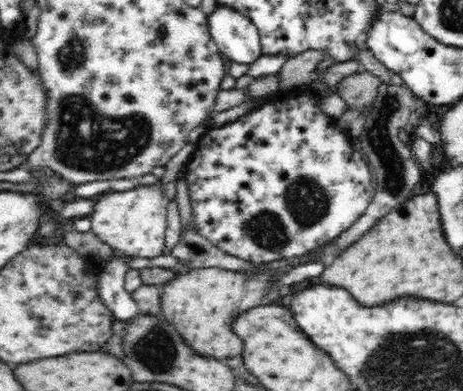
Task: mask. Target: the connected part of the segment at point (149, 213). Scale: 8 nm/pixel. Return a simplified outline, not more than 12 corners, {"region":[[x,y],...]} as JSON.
{"region":[[188,142],[152,185],[97,200],[90,230],[117,253],[165,248],[164,188],[196,148]]}

